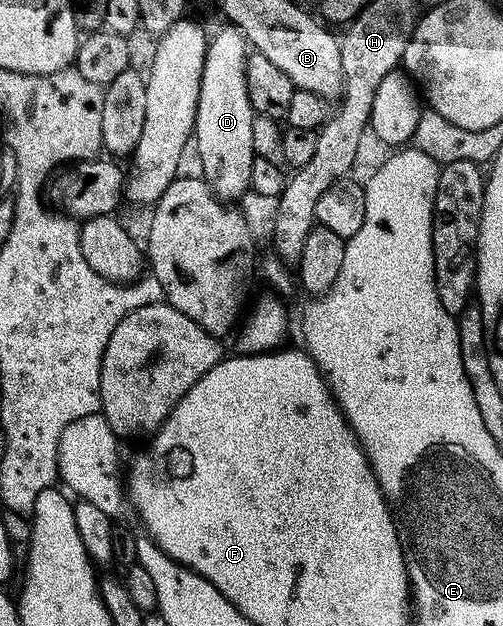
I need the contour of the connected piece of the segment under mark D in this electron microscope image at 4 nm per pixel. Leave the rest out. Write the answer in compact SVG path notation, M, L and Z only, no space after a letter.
M225 26L209 39L200 82L193 139L200 156L203 178L218 198L234 202L251 187L255 154L252 146L252 124L255 110L247 90L246 64L248 43L237 27Z

